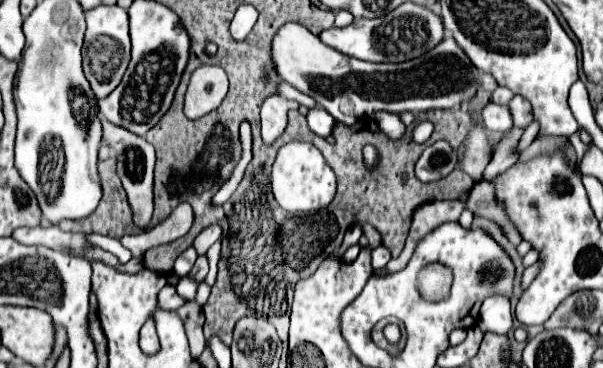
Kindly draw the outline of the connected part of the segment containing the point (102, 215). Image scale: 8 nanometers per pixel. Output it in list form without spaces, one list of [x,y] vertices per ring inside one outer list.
[[[102,161],[98,165],[98,171],[102,177],[102,189],[104,189],[102,203],[86,219],[74,221],[78,223],[76,229],[80,229],[82,233],[100,233],[116,239],[120,239],[126,233],[144,231],[136,227],[132,221],[128,195],[124,195],[124,189],[120,187],[120,179],[116,175],[116,161]]]

